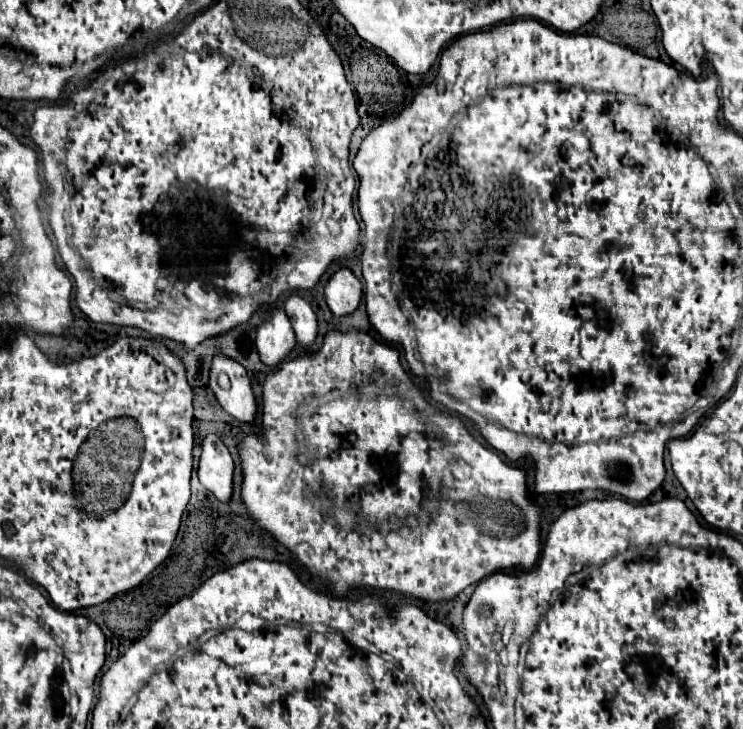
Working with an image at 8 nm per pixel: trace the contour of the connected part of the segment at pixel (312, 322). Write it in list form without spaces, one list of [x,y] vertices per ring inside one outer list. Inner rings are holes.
[[[292,294],[284,300],[284,310],[292,322],[296,340],[302,346],[312,346],[316,340],[316,334],[318,334],[318,326],[316,326],[316,314],[310,308],[310,304],[304,298]]]

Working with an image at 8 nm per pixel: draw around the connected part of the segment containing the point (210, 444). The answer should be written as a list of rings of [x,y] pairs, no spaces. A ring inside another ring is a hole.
[[[208,434],[202,440],[202,454],[198,462],[198,478],[218,500],[228,502],[232,496],[232,472],[234,462],[226,446],[216,434]]]

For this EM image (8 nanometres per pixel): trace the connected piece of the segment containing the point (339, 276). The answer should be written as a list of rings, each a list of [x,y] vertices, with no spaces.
[[[340,266],[326,282],[324,296],[330,310],[336,316],[344,316],[358,308],[360,298],[362,298],[362,284],[350,268]]]

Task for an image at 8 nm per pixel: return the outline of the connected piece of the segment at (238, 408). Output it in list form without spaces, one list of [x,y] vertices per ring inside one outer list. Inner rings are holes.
[[[216,354],[210,368],[210,388],[220,402],[220,406],[240,422],[254,422],[256,414],[256,398],[252,394],[250,378],[246,370],[232,358],[224,354]],[[218,374],[226,374],[230,380],[230,388],[222,388],[218,384]]]

